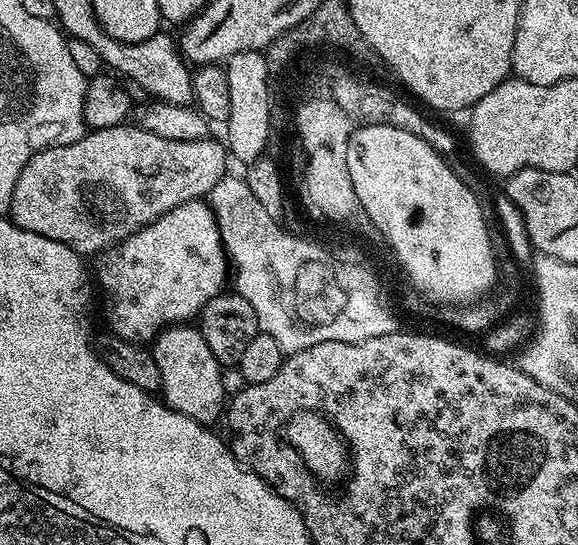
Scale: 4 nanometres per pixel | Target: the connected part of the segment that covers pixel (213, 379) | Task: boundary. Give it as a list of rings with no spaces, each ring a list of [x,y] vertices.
[[[194,323],[167,326],[155,336],[152,352],[162,376],[161,400],[180,415],[188,415],[207,427],[213,426],[213,421],[223,416],[228,394],[222,382],[224,366],[212,355],[201,328]]]

